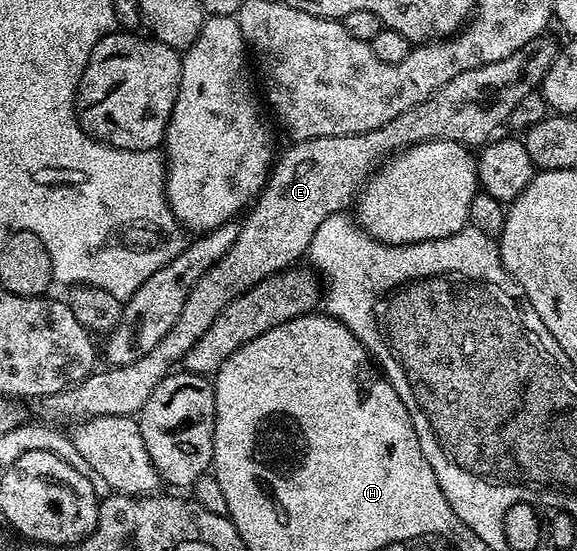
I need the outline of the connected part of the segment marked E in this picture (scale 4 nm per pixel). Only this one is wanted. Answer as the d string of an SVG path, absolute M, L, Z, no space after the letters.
M547 37L535 38L529 44L525 44L525 48L513 52L513 56L505 56L505 60L497 60L493 64L485 64L476 70L461 72L461 76L453 76L453 80L449 80L449 84L433 92L429 100L409 108L409 112L401 112L401 116L389 120L389 124L381 124L381 128L373 128L373 132L350 134L349 136L300 138L292 141L290 143L292 146L280 158L278 155L266 186L263 187L259 197L242 219L241 236L237 236L237 241L234 242L233 248L229 248L226 256L217 260L217 264L213 264L199 277L197 284L193 284L189 296L185 296L185 304L181 308L181 316L177 316L177 324L169 328L167 335L153 347L153 352L145 352L145 356L141 356L135 362L130 362L127 366L96 369L85 381L56 394L48 394L41 402L44 416L71 422L70 424L78 424L97 416L130 418L138 415L145 400L153 396L153 388L157 388L157 384L161 384L163 377L172 373L182 363L189 348L193 348L193 344L197 344L197 340L205 336L205 331L212 326L213 320L217 320L219 313L237 296L241 296L270 274L278 274L280 270L294 267L298 263L295 261L302 254L304 257L310 251L311 241L317 228L321 228L321 224L325 224L329 216L344 213L358 199L359 191L364 189L367 180L389 158L406 150L408 146L437 140L460 142L462 146L468 148L482 147L496 133L494 130L502 122L506 123L510 119L513 108L517 108L517 104L521 104L525 96L536 93L542 87L543 77L545 72L549 72L549 64L553 64L557 49L557 42Z

